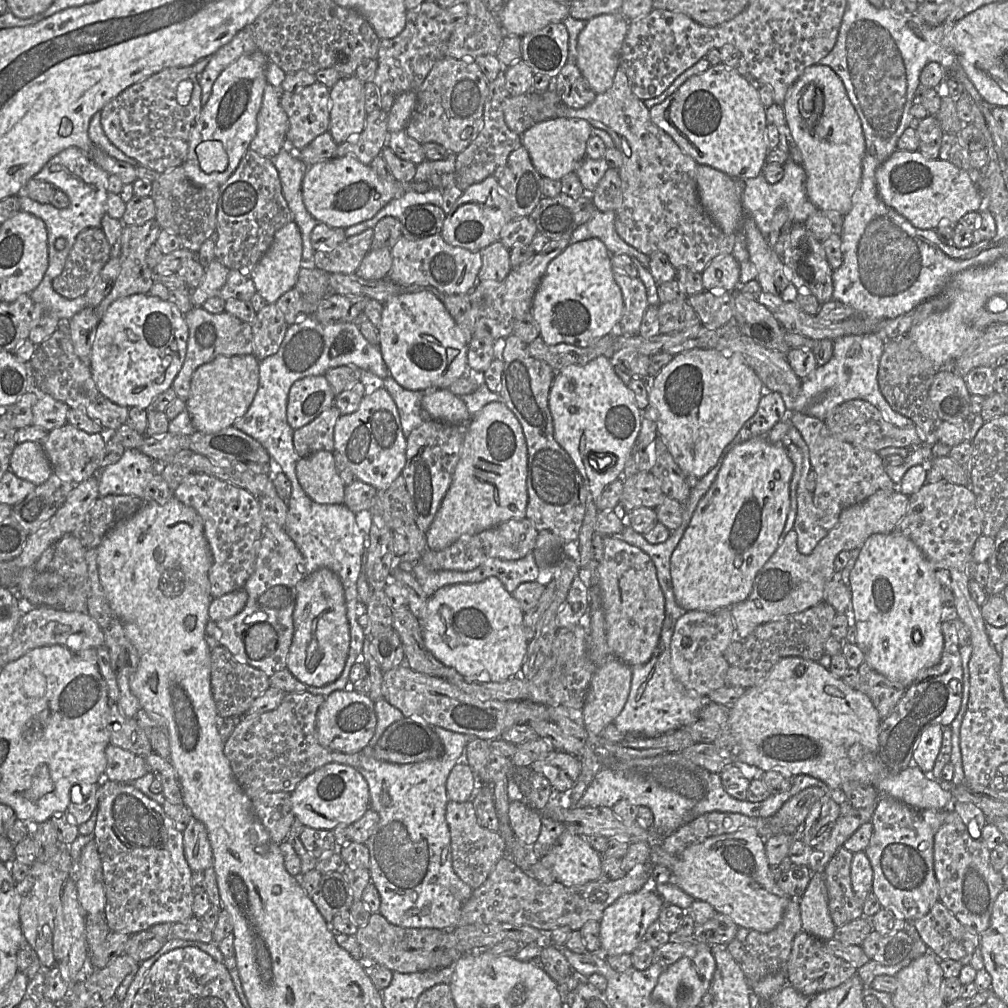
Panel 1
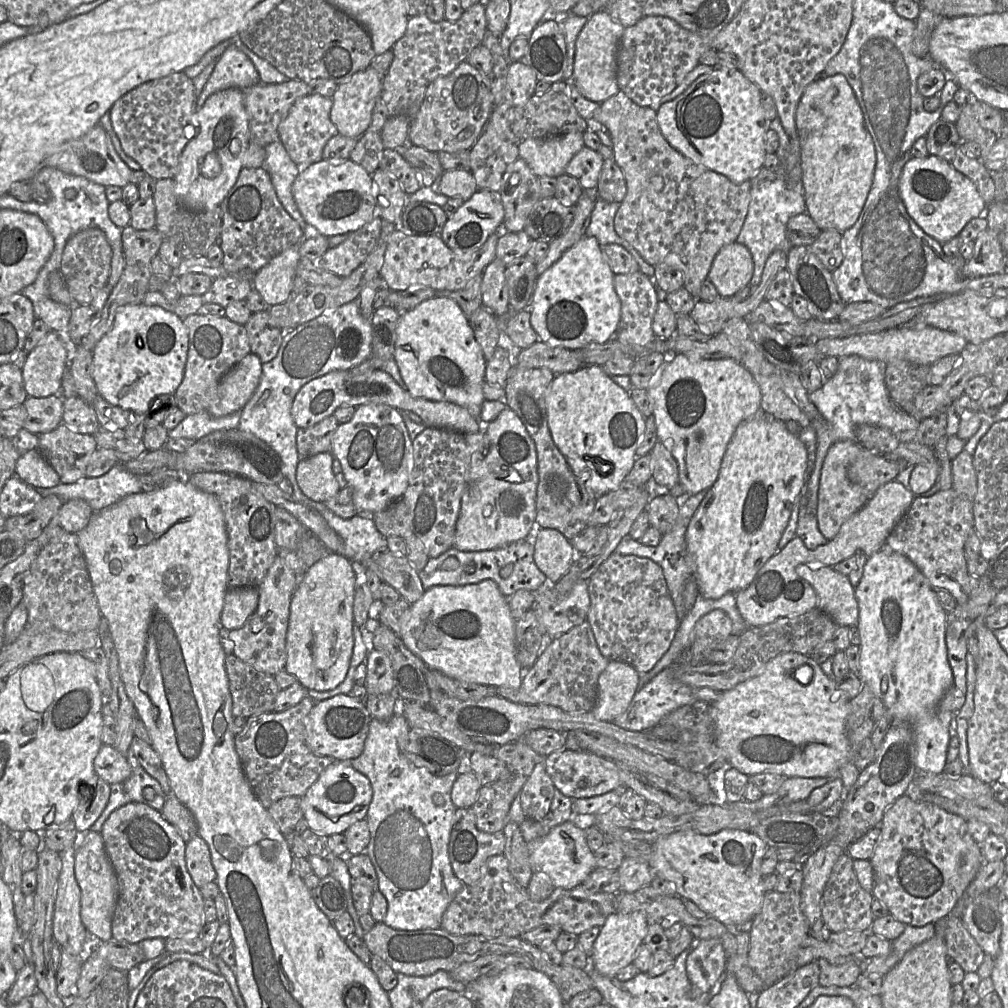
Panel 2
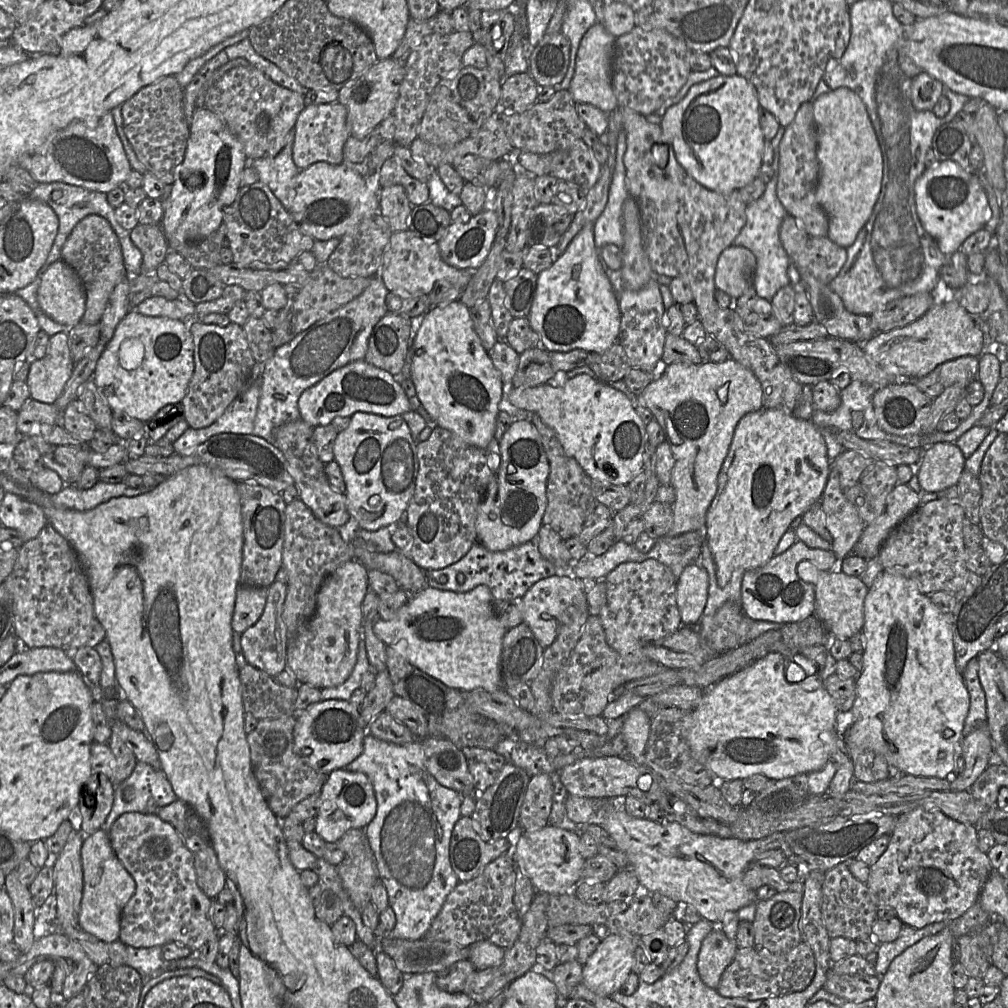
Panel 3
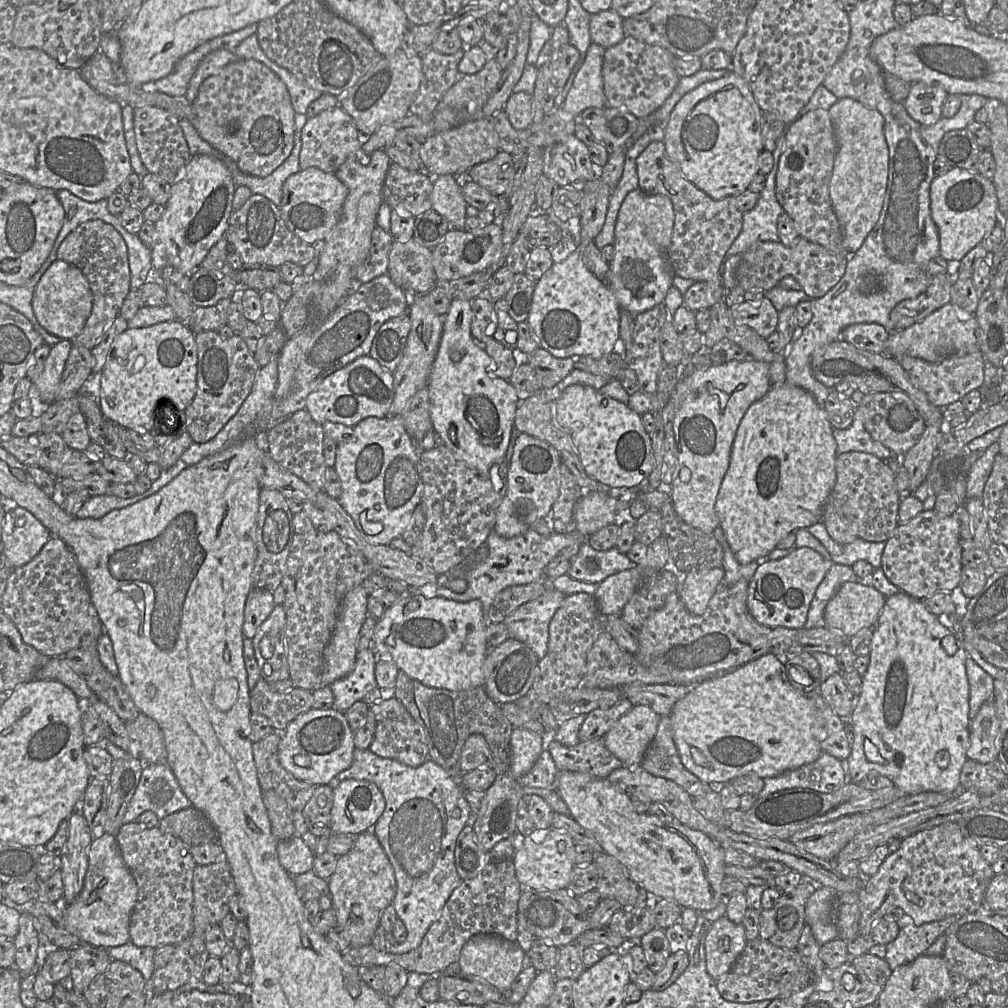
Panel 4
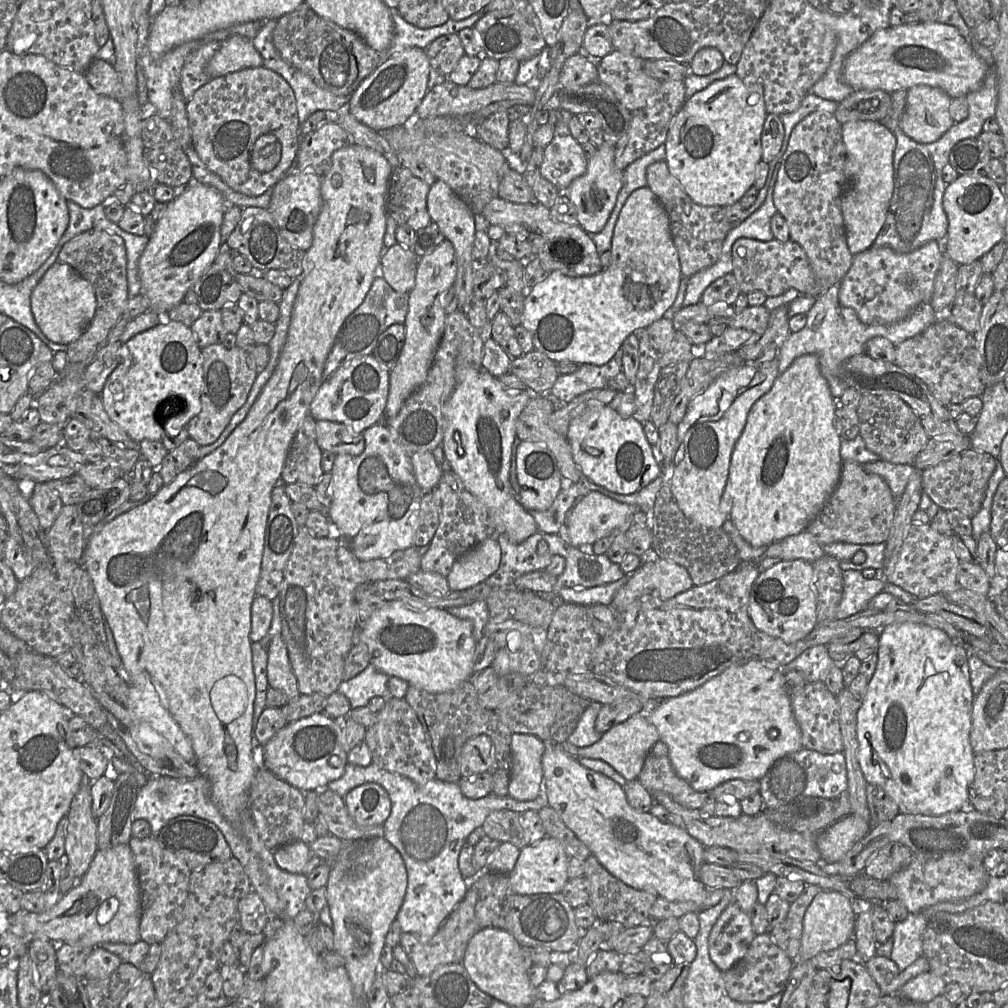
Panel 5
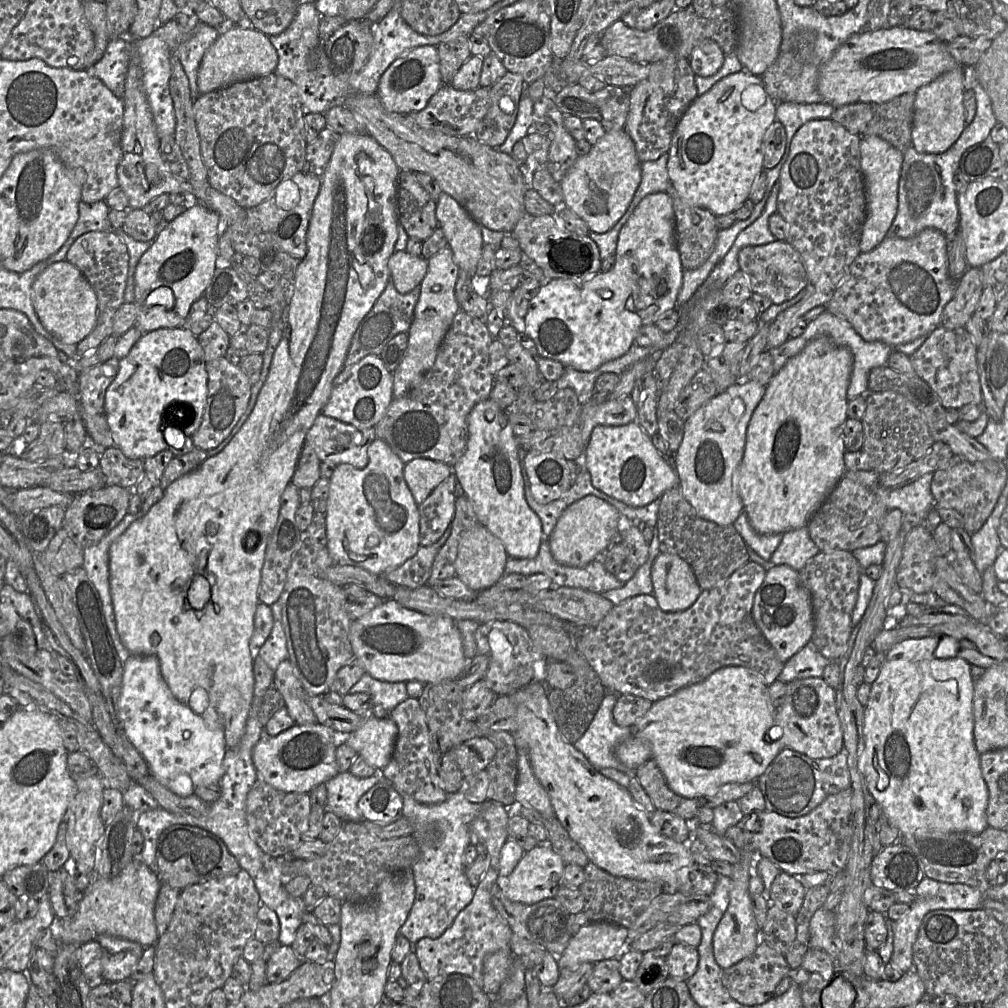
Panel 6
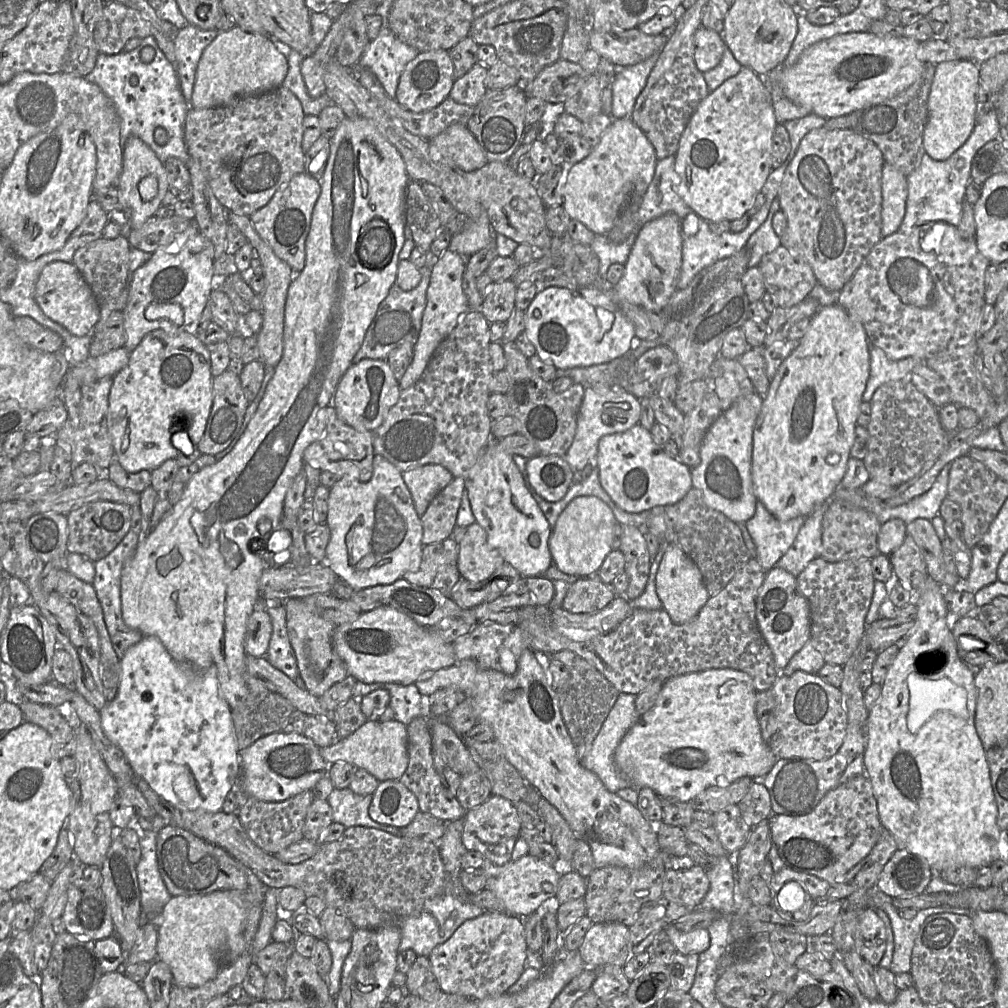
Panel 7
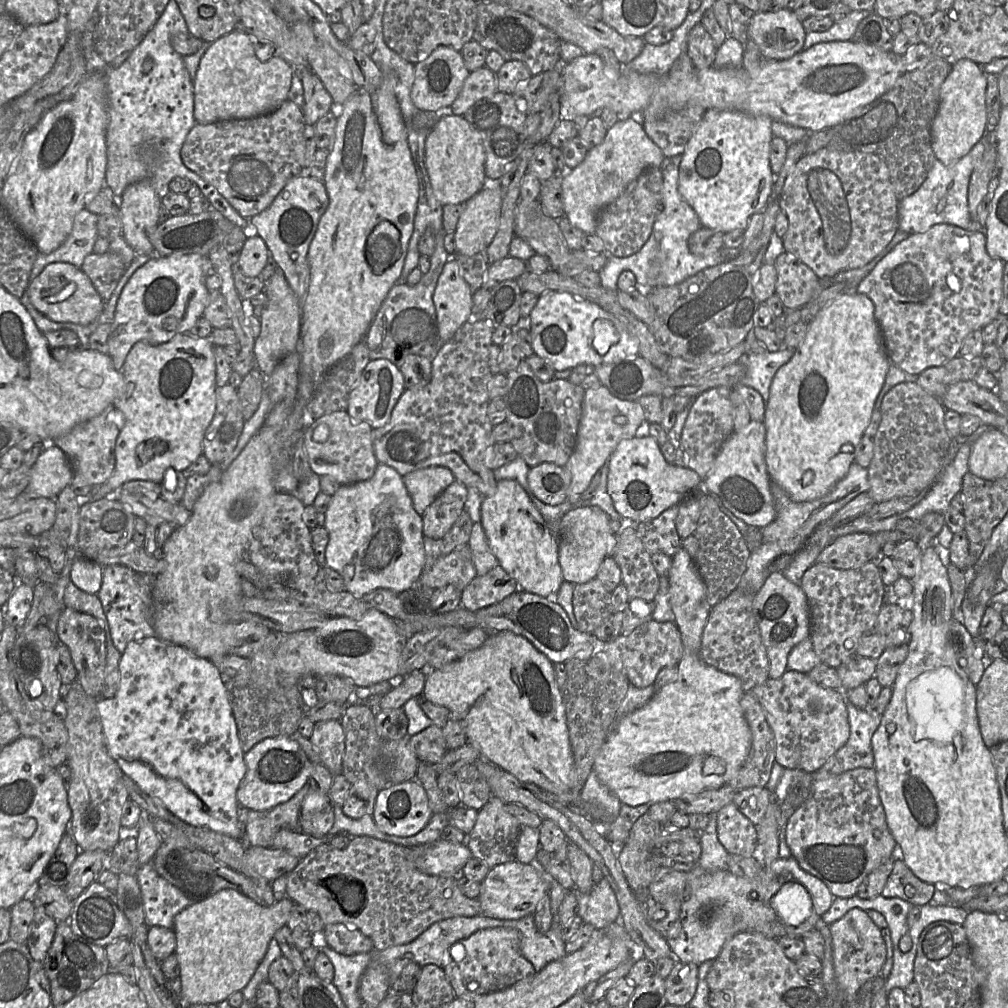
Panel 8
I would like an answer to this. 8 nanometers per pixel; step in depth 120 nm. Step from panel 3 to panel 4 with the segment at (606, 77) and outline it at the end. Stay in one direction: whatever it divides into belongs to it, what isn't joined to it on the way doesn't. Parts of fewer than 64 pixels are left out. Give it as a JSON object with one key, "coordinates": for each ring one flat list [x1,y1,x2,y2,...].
{"coordinates":[[591,43,573,84,567,93,562,109,579,119,587,108,605,108,607,98,603,89,602,66,605,48]]}

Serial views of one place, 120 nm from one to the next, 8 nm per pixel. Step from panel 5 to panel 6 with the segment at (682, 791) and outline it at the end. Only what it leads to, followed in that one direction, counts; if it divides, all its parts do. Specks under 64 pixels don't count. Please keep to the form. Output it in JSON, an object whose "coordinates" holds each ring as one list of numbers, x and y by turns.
{"coordinates":[[650,758,635,771,635,777,651,798,656,809,674,813,685,820,697,820,701,808,698,798,686,798,670,789,656,761]]}

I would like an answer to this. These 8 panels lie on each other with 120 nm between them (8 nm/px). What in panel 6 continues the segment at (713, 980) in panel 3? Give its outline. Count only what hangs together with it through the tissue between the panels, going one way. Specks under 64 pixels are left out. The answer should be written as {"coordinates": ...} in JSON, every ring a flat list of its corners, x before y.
{"coordinates":[[742,851,740,860,733,864,729,905,713,935,714,957,722,969,751,956,761,940,761,930,752,911,749,882,751,877,758,876,758,863,762,857,758,851]]}

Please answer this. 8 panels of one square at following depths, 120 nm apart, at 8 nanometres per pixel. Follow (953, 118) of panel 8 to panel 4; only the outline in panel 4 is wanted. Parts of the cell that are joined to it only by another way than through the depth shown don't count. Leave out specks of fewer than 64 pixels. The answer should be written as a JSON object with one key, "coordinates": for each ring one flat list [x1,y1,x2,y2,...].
{"coordinates":[[912,83,903,105,909,116,924,125,934,125,942,116,948,93,939,85]]}

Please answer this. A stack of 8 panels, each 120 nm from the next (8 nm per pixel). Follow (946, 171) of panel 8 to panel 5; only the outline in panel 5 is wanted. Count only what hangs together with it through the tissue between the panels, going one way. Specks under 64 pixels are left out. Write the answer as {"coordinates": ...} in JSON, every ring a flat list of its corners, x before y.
{"coordinates":[[995,62,994,65,989,67,982,87,977,91,968,93,966,95,966,100,969,106,968,117,961,122,954,123,954,125,936,142,930,144,918,143,909,138,901,127,893,131,896,137,893,160,893,195,890,200,885,224,872,247,888,247,899,253,910,253,919,249,929,241,936,240,942,241,944,248,948,231,948,218,943,208,943,196,947,184,943,180,942,169,949,163,950,151,957,142,967,138,978,138,983,131,984,122,989,118,995,117,998,103,998,82]]}

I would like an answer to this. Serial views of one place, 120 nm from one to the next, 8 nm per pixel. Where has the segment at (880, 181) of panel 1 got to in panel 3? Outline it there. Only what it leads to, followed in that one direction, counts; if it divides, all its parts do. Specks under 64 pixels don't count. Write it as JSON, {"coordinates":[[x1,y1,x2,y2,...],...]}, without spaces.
{"coordinates":[[940,160,937,165,927,167,915,183,915,202,920,222,947,256,959,250,963,242,984,228,991,218,987,195,973,172,964,170,951,160]]}

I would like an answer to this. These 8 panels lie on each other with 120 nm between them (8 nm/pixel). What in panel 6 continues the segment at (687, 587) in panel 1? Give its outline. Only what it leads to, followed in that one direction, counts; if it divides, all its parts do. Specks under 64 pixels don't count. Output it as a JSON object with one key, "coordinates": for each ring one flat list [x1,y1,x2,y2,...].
{"coordinates":[[819,336,810,341,801,352,790,358,782,369,774,374,766,387,765,394,753,412,748,424,744,454,737,468,738,492,743,503,744,512,747,514,751,526,757,533,764,535,784,534,807,526,809,520,820,509,838,482,845,476,847,469,844,462,846,448,843,440,843,427,848,419,847,407,849,401,847,390,850,384,853,364,854,358,848,348,837,345,828,336]]}

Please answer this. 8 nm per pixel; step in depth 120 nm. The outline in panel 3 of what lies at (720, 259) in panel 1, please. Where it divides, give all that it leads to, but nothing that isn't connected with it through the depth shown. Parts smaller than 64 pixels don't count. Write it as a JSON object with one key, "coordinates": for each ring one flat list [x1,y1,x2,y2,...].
{"coordinates":[[731,245,720,255,715,272,716,289,732,298,739,298,754,285,757,259,754,253,743,246]]}

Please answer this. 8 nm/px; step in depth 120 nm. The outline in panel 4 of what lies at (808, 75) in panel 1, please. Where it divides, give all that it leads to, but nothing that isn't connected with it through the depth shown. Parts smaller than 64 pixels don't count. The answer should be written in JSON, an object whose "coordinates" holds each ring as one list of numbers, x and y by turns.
{"coordinates":[[841,98,828,110,837,143,829,194,842,232,842,243,847,254,854,254,879,220,888,184,889,150,884,135,884,118,852,98]]}

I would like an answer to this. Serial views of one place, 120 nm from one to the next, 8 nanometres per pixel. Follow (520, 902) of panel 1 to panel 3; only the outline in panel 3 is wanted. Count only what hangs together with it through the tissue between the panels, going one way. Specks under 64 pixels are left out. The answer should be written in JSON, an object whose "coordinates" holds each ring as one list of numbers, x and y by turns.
{"coordinates":[[509,850,488,863,474,879,460,882,446,897,423,938,428,940,454,942,470,946,476,941,488,941,504,949,514,945,522,920,514,905,515,862]]}

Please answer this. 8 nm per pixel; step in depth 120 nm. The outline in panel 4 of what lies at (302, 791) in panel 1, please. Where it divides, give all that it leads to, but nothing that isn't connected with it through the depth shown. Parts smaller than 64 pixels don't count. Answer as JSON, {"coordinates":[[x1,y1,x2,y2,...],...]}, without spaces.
{"coordinates":[[346,779,333,788,333,805,331,809,331,820,328,830,318,838,315,856,326,851,329,832,358,835,365,831,370,831,385,810,385,799,373,782,366,780]]}

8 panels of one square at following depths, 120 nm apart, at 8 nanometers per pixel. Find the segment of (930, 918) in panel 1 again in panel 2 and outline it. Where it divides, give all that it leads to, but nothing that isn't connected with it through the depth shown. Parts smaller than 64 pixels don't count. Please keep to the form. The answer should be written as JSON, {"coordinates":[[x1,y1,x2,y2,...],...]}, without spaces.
{"coordinates":[[945,916,935,922,934,926,935,936,945,939,949,959,956,961,965,972,977,972,986,954,962,920]]}

